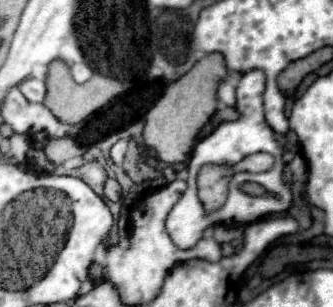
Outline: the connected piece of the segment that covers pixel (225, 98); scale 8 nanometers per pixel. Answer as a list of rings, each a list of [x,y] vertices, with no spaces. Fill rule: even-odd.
[[[225,80],[225,82],[221,82],[219,84],[219,90],[217,90],[217,98],[219,98],[219,102],[221,104],[225,104],[225,106],[235,106],[235,88]]]

